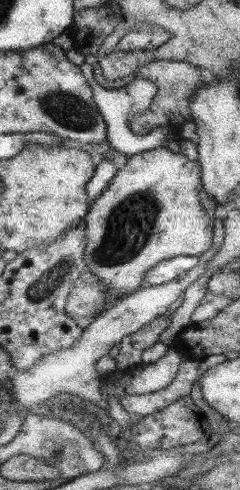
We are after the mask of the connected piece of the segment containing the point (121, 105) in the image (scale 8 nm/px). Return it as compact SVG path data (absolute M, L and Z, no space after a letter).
M82 63L79 66L81 73L83 74L88 86L91 90L91 95L95 105L97 106L98 112L102 115L106 136L104 142L108 143L116 152L125 155L126 157L146 152L158 147L164 147L168 138L176 138L178 142L179 133L169 125L166 126L155 126L149 130L146 134L138 135L134 134L130 130L130 124L128 119L138 115L138 113L144 113L144 110L150 107L152 99L156 95L156 85L152 84L146 79L134 79L132 82L126 84L124 88L118 90L108 90L102 88L95 80L92 72L92 67L89 64Z

